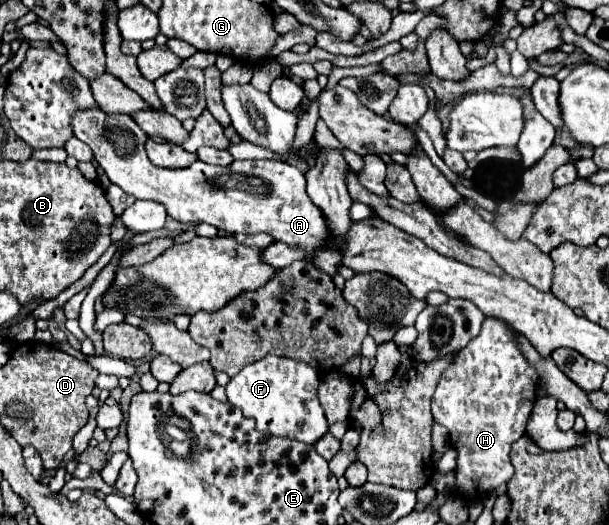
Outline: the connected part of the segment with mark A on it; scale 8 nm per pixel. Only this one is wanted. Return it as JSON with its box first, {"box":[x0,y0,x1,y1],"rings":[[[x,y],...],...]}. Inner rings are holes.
{"box":[73,109,335,259],"rings":[[[101,109],[95,111],[81,111],[73,119],[73,131],[75,137],[87,143],[93,149],[95,159],[105,169],[111,183],[119,185],[127,195],[133,195],[135,199],[149,199],[163,203],[167,209],[167,215],[181,223],[209,223],[217,229],[223,229],[231,235],[235,233],[267,233],[275,241],[283,241],[289,247],[301,249],[307,253],[307,259],[313,259],[317,251],[321,251],[327,243],[335,239],[327,217],[319,207],[309,199],[307,195],[307,181],[305,175],[283,163],[283,161],[259,161],[259,159],[247,159],[247,161],[233,161],[231,165],[209,165],[203,161],[195,161],[191,167],[185,169],[159,169],[151,165],[151,161],[145,150],[148,139],[147,133],[129,117],[129,115],[111,115]]]}

